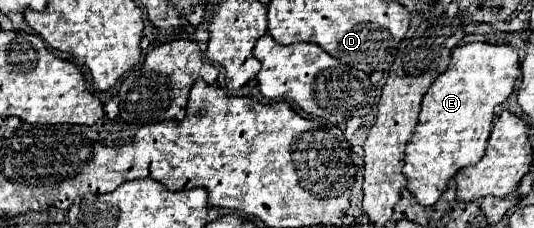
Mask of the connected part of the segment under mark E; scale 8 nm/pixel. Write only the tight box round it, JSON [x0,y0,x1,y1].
[406,42,518,206]

